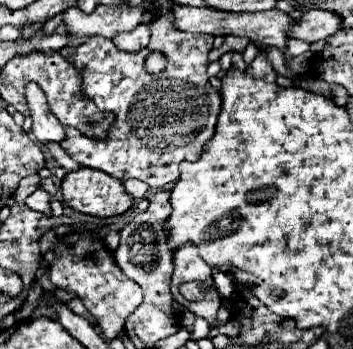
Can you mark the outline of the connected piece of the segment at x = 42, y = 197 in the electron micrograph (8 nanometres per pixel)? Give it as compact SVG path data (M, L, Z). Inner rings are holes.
M38 187L28 199L26 205L32 209L42 209L42 211L50 211L50 195L48 191L44 191L42 187Z

